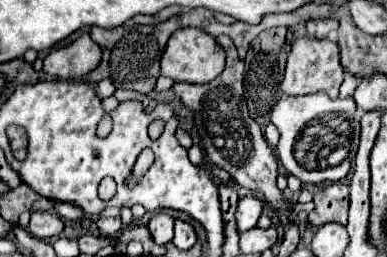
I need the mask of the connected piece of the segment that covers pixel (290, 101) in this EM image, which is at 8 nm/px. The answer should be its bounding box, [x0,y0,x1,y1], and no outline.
[272,93,360,185]

